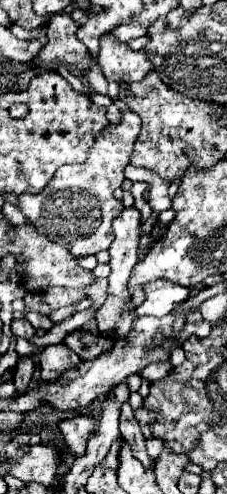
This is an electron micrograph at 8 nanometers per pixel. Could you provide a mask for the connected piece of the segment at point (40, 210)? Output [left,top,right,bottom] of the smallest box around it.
[21,111,141,257]

